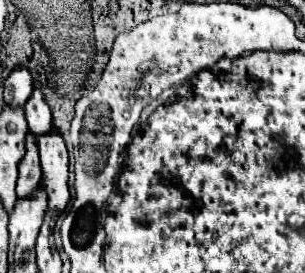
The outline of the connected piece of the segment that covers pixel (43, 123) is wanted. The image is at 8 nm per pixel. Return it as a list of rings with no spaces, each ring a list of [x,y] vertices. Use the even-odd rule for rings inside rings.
[[[33,81],[33,93],[29,97],[29,101],[25,103],[25,117],[29,123],[29,129],[39,137],[45,131],[49,131],[49,127],[53,125],[51,119],[51,109],[45,103],[45,95],[43,95],[43,85],[39,81]]]

